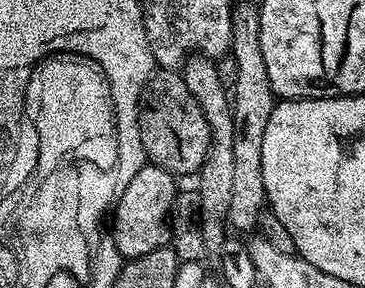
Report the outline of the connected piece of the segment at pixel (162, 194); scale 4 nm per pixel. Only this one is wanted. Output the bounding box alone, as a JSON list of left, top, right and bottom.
[112,165,180,260]

